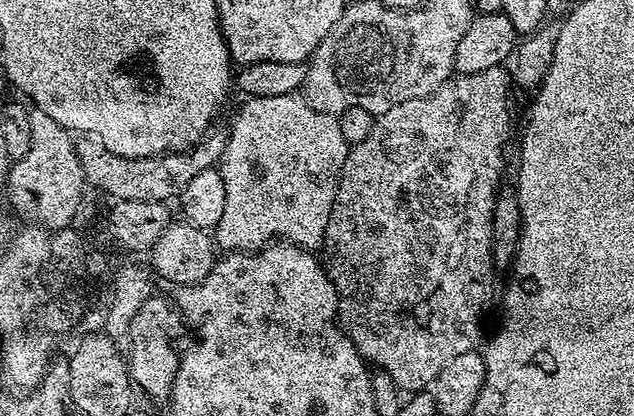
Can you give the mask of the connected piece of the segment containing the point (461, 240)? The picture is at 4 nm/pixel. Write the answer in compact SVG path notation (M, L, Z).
M499 67L455 76L436 87L431 94L409 99L375 116L368 139L364 139L364 143L349 146L344 167L340 171L338 190L332 203L332 215L328 219L324 242L324 250L330 256L324 261L324 268L338 292L338 323L352 339L359 355L375 370L392 375L398 388L403 391L429 390L440 371L444 371L444 367L448 367L448 363L452 363L456 355L475 352L483 340L482 312L494 293L494 273L496 274L492 256L492 211L499 188L503 184L502 168L506 165L506 144L510 141L510 132L513 129L515 132L516 129L514 109L510 106L512 77L504 70L505 68Z

